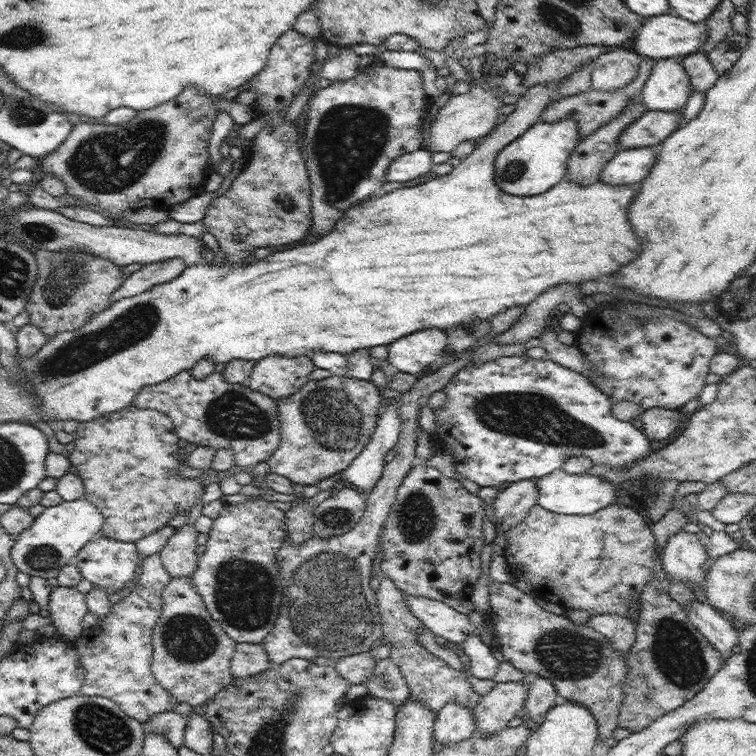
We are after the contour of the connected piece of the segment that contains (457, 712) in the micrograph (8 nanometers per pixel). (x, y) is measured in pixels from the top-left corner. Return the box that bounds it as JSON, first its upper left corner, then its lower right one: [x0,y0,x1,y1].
[433,702,476,744]

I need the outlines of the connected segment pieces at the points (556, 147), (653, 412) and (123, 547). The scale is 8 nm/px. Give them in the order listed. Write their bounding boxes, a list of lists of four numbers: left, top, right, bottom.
[[494,117,581,196],[638,407,683,440],[74,536,142,598]]

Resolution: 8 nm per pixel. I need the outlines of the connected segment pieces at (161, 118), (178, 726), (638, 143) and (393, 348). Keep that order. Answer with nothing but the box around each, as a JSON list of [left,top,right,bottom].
[[41,86,221,214],[144,712,188,748],[619,110,682,149],[386,328,446,375]]

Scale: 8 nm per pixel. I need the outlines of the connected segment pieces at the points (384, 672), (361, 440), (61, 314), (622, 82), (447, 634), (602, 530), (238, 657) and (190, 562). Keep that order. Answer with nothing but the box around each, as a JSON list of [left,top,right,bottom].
[[368,657,410,707],[266,375,382,485],[25,249,124,339],[591,48,644,90],[403,592,478,645],[505,503,671,616],[231,643,271,679],[159,525,198,578]]

